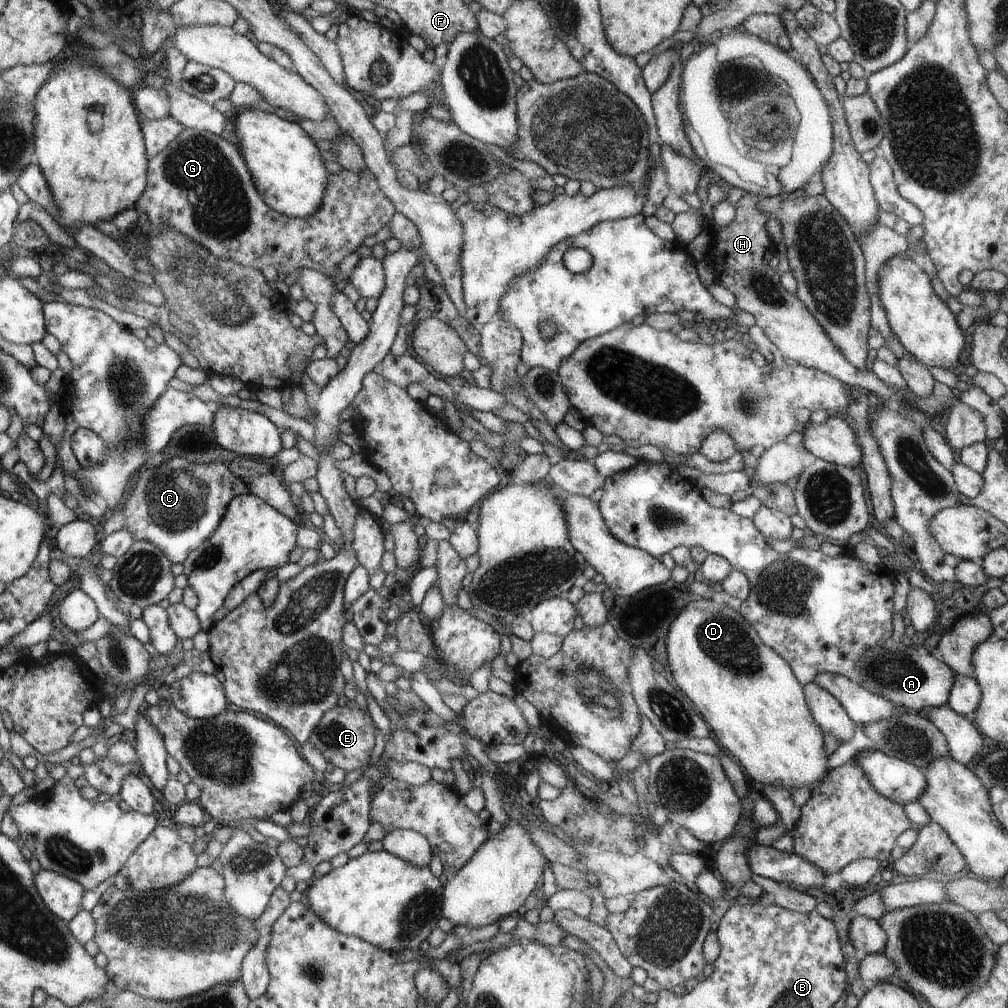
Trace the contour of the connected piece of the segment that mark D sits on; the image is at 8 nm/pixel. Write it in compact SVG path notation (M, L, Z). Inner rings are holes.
M702 598L691 600L686 604L678 616L670 623L668 631L668 640L666 640L666 662L667 675L672 684L680 687L682 692L692 701L696 710L701 714L701 717L707 722L712 737L716 740L720 748L726 752L738 764L744 766L744 773L747 776L762 782L762 784L770 785L774 788L791 790L792 787L802 787L806 784L814 784L825 779L832 769L829 768L827 757L824 753L824 734L822 729L814 722L814 717L811 715L810 709L806 704L803 684L798 682L794 676L790 665L776 651L773 651L769 646L766 646L758 633L752 628L752 625L736 610L726 604L723 598L715 599Z

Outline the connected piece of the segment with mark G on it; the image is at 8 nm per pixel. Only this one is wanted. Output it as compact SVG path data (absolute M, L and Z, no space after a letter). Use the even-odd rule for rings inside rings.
M192 127L182 130L164 150L149 158L147 178L145 192L136 204L136 210L146 218L146 225L154 229L176 229L219 259L228 259L259 271L273 266L277 272L286 275L296 269L314 269L329 277L336 275L340 264L356 252L363 239L374 236L388 225L397 212L392 200L380 188L377 176L367 166L361 173L342 169L330 175L324 203L318 212L304 218L284 216L271 209L257 191L237 145L221 134Z

